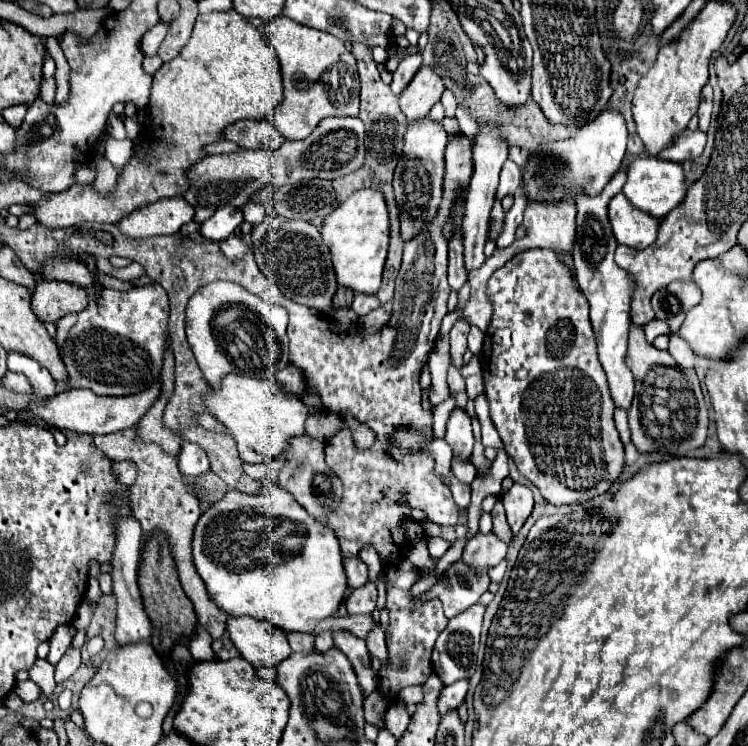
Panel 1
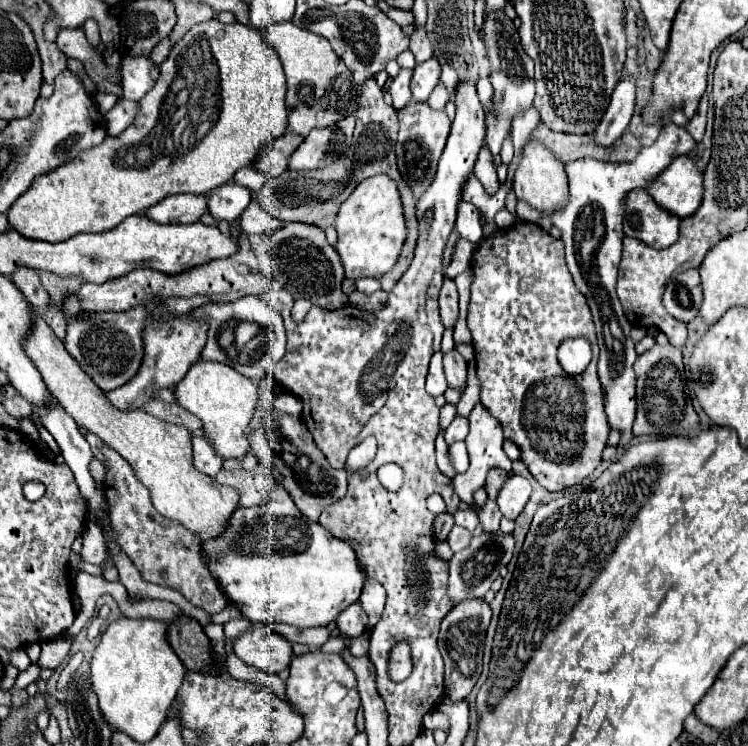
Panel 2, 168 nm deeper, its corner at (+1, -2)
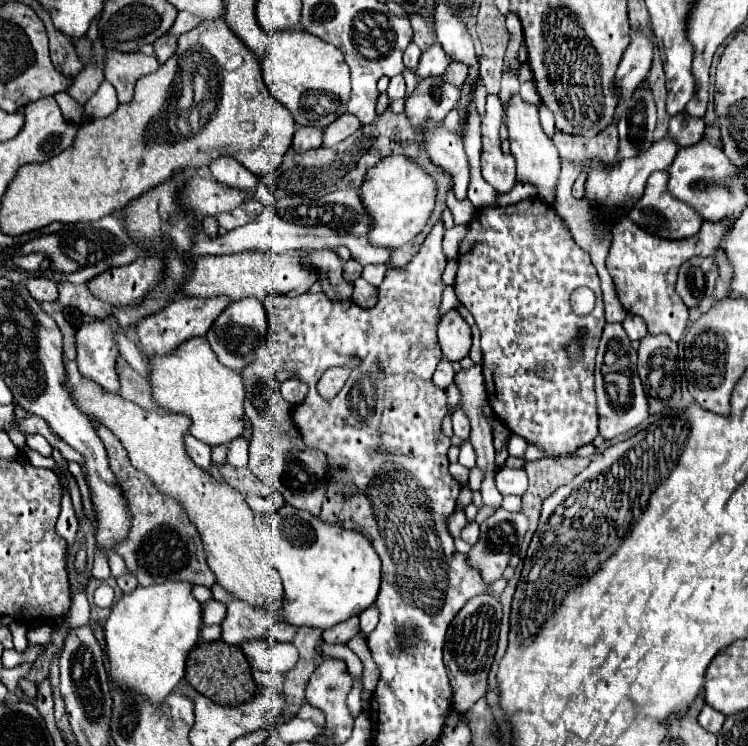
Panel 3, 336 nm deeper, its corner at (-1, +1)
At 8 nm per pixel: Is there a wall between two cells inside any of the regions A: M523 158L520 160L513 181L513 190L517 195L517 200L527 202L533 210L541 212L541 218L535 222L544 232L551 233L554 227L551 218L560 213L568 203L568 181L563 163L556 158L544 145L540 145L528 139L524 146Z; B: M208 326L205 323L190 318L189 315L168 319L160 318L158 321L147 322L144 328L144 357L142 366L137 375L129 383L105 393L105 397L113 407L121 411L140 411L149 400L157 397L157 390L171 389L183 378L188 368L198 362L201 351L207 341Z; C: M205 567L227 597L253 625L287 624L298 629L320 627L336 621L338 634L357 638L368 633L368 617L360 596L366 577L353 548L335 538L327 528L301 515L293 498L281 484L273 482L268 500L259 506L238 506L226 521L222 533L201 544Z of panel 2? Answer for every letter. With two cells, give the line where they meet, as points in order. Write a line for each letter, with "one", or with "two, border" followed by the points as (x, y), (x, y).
A: one
B: one
C: two, border (359, 601), (351, 603), (336, 620)

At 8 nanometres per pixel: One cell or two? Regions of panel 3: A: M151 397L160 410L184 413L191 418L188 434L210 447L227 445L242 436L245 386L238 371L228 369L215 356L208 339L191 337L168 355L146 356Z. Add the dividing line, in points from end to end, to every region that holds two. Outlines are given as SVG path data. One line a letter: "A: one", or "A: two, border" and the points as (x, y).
A: one

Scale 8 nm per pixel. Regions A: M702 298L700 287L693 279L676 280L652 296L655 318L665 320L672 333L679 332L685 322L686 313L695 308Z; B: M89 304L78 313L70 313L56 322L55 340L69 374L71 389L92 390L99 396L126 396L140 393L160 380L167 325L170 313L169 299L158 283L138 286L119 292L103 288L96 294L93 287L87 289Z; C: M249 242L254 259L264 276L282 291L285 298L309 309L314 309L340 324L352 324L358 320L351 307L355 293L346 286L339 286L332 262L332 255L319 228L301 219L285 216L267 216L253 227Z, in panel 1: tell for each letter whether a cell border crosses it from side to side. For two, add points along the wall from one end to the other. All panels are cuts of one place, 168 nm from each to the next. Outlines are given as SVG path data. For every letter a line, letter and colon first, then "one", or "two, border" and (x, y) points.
A: one
B: one
C: two, border (339, 286), (333, 295), (332, 303), (335, 306), (350, 306)

